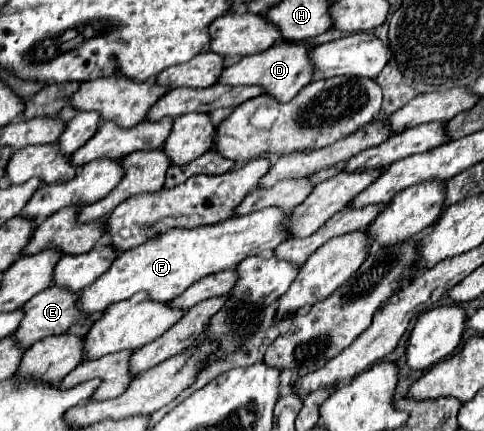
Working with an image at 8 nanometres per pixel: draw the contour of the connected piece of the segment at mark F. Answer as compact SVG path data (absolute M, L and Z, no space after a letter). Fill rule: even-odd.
M267 208L249 216L229 218L221 224L171 228L167 232L161 232L155 238L143 242L141 246L119 252L111 268L101 274L91 286L81 290L77 304L85 314L95 314L103 312L109 304L131 298L137 292L145 292L153 302L165 304L203 276L235 268L243 258L271 252L277 244L285 240L285 218L287 214L283 210Z

